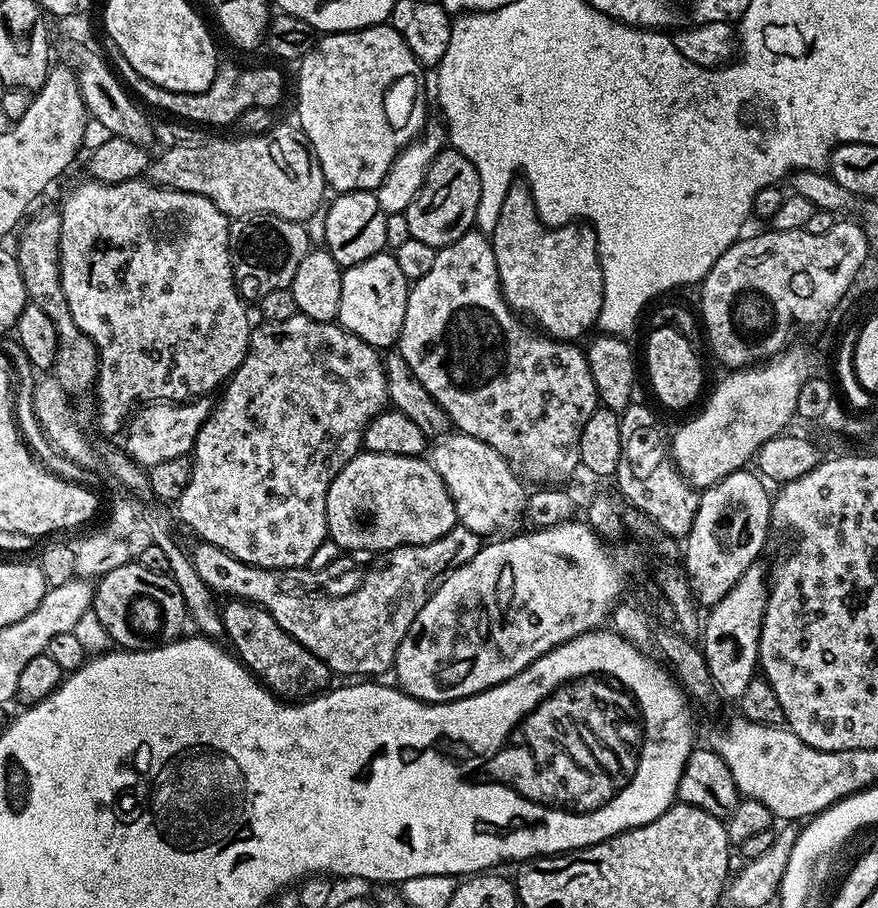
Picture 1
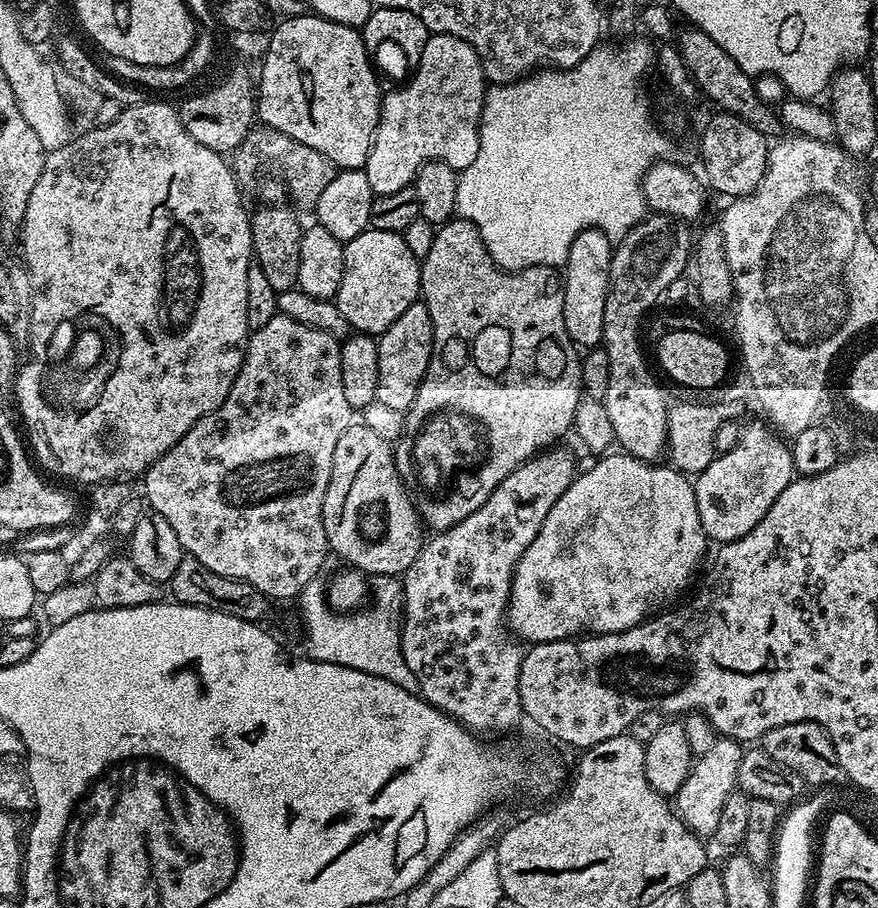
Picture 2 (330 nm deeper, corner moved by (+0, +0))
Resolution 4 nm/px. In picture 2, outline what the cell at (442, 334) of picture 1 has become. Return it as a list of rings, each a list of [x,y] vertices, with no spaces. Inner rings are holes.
[[[422,302],[406,306],[402,314],[384,332],[379,333],[378,343],[378,390],[376,400],[390,410],[407,413],[408,407],[418,394],[418,386],[428,369],[432,357],[432,323],[428,308]]]

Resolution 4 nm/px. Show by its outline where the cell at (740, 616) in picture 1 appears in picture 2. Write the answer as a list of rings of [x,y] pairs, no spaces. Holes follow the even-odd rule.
[[[720,736],[706,754],[693,759],[692,769],[686,782],[682,782],[682,786],[676,791],[674,807],[677,816],[697,836],[701,838],[715,837],[722,806],[736,788],[738,762],[742,762],[744,754],[745,749],[742,747],[741,741],[731,740],[728,736]]]

